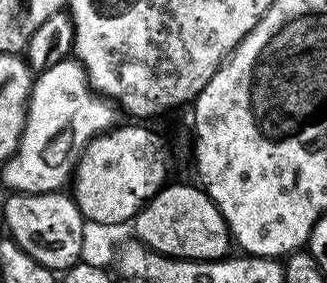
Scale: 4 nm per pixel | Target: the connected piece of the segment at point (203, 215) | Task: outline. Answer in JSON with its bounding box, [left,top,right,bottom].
[133,183,233,259]

